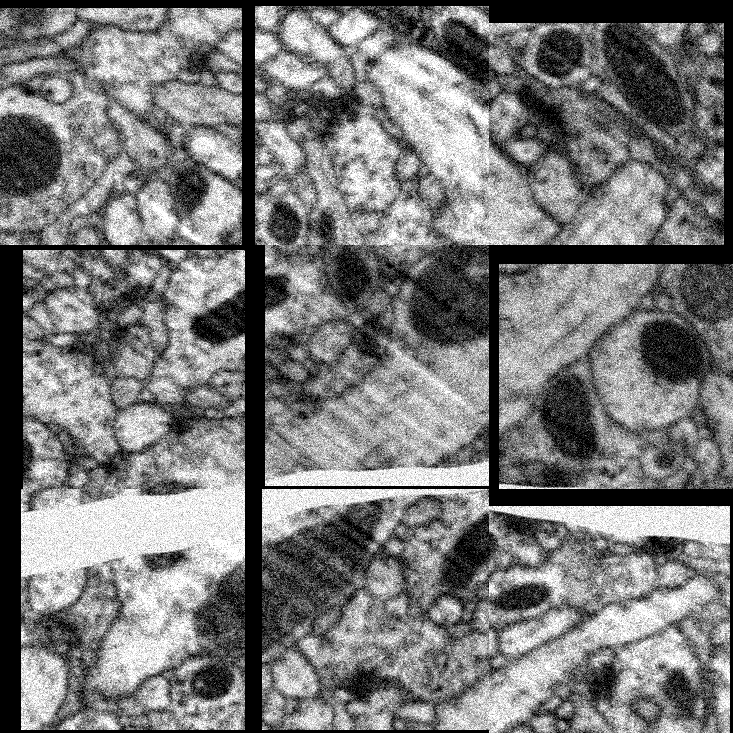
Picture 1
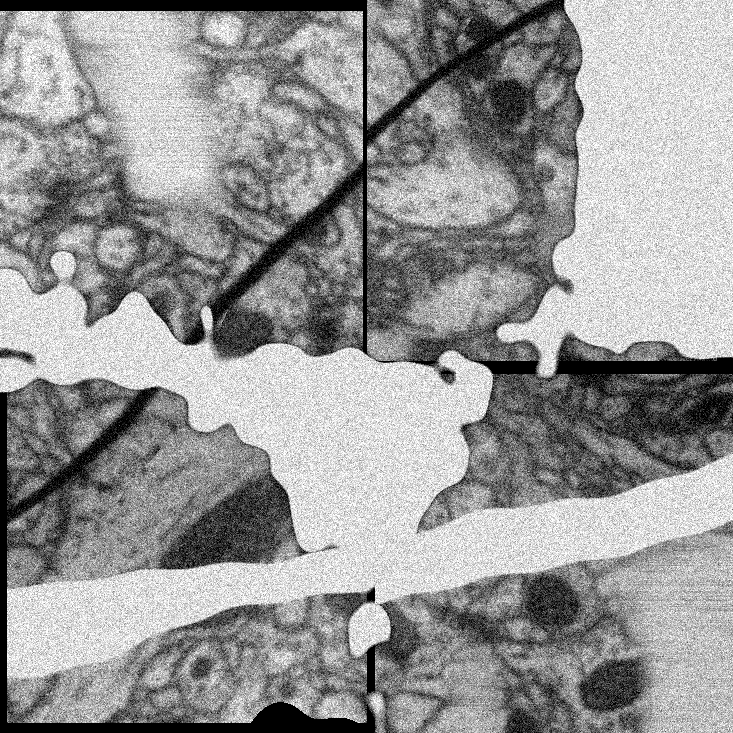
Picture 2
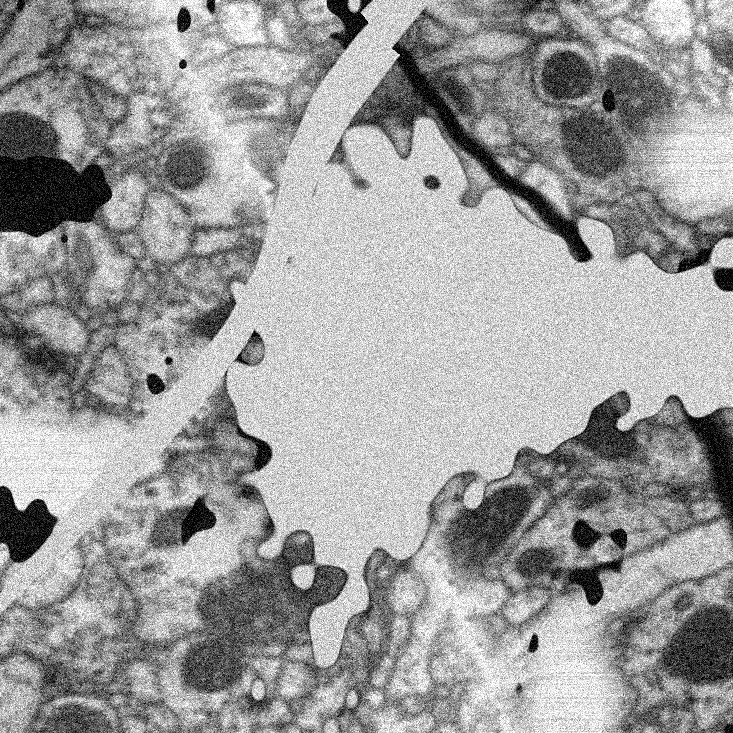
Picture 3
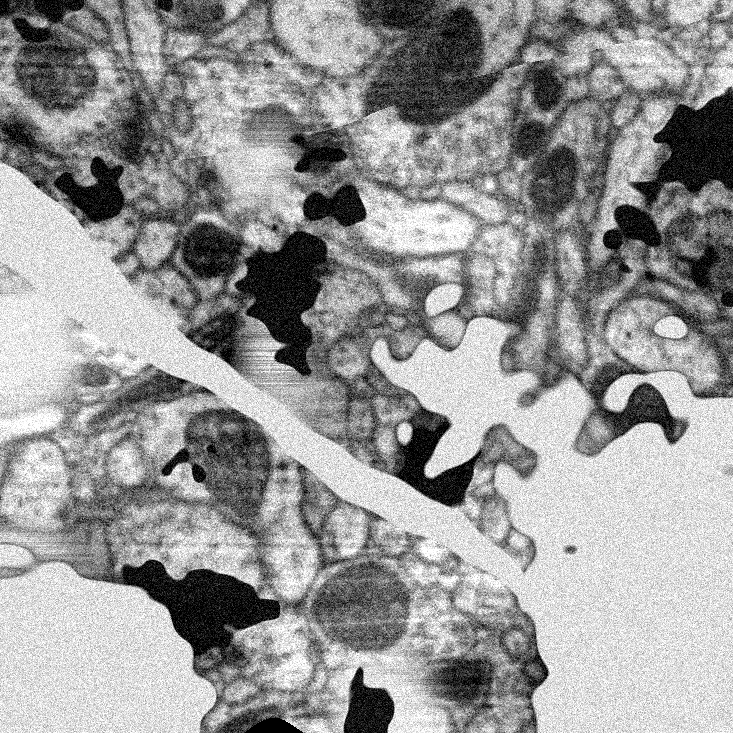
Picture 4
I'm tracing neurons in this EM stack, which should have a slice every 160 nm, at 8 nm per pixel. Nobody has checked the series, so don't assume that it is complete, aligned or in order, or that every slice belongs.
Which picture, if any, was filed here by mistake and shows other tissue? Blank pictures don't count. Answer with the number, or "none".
none

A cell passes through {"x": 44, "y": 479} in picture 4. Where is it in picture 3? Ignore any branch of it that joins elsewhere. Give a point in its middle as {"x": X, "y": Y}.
{"x": 49, "y": 580}

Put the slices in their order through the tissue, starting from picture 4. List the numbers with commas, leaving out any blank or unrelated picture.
4, 2, 1, 3

